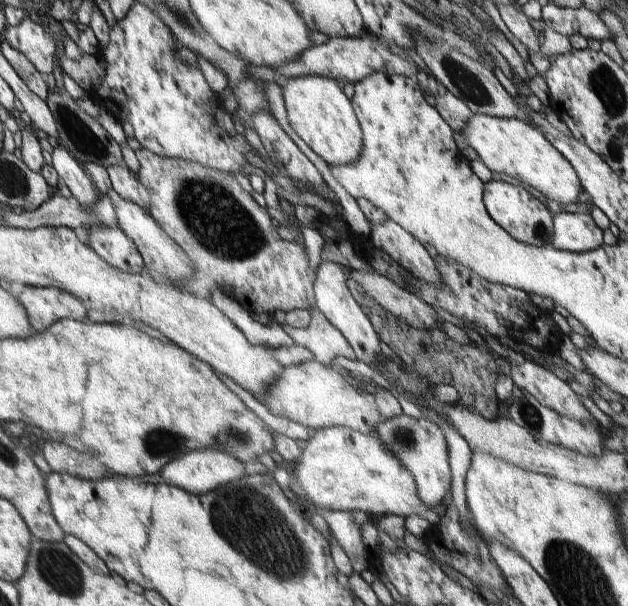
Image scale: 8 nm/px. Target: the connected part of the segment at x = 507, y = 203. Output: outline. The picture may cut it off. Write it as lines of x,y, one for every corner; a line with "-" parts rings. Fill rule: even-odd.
491,179
489,183
485,183
485,189
483,189
483,205
489,217
499,227
503,227
515,241
521,241
525,245
535,245
535,247
547,247
551,243
553,215
547,211
547,205
539,203
523,187

